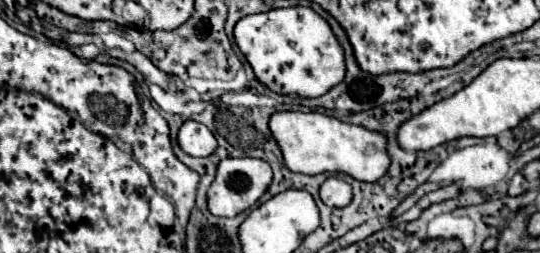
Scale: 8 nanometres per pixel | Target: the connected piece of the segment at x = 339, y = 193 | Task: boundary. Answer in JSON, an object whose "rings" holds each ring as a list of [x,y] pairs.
{"rings":[[[329,177],[321,189],[319,189],[319,195],[321,195],[321,201],[329,207],[345,207],[351,203],[351,185],[345,183],[343,179],[337,179],[337,177]]]}

